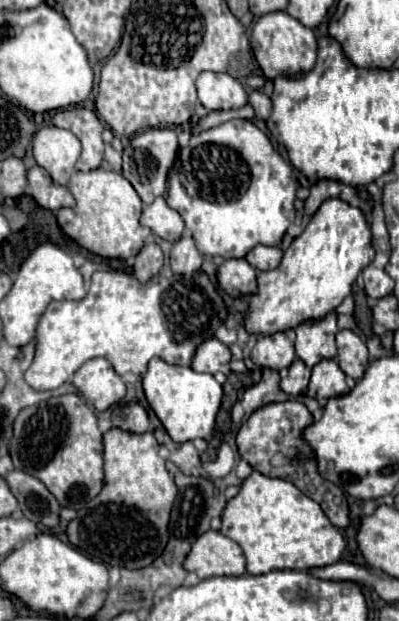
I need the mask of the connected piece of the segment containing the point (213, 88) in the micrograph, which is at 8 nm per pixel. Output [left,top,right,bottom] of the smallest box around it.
[196,73,246,111]

